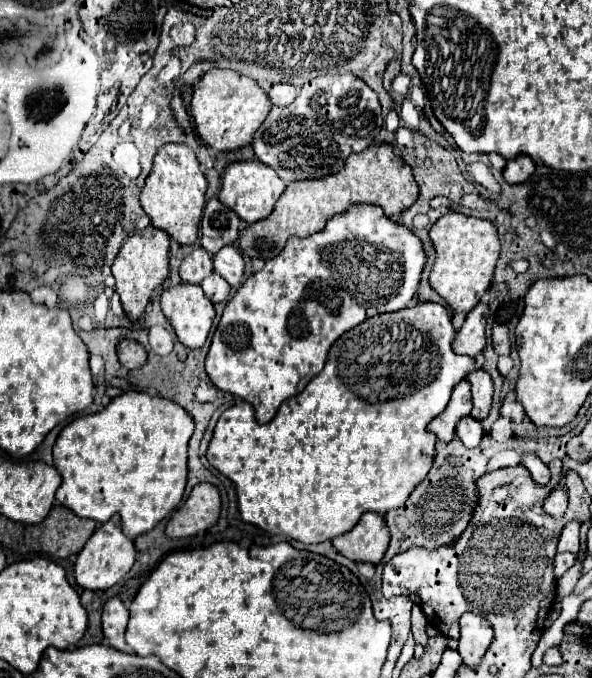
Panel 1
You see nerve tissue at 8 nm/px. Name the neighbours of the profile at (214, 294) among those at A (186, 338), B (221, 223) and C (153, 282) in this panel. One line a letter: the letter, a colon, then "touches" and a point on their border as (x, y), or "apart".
A: touches (205, 294)
B: apart
C: apart

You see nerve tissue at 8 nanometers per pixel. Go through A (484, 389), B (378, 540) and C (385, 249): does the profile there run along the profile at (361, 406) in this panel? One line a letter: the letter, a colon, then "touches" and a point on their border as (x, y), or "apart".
A: touches (468, 373)
B: touches (357, 522)
C: touches (322, 367)

